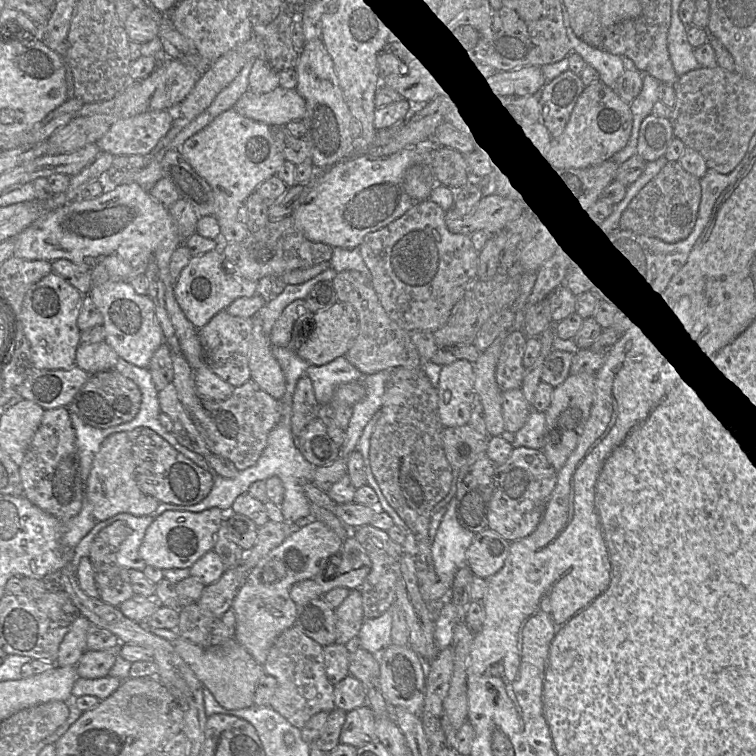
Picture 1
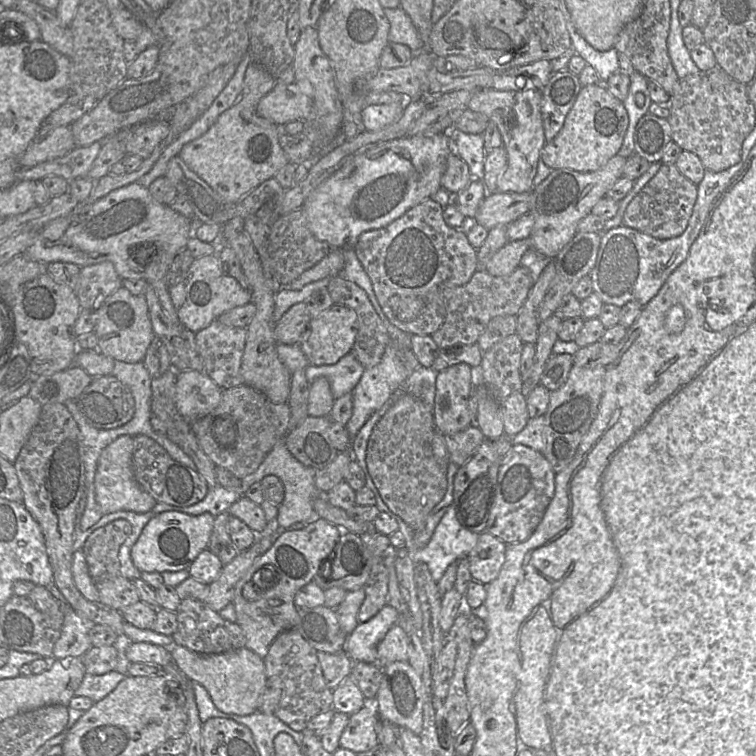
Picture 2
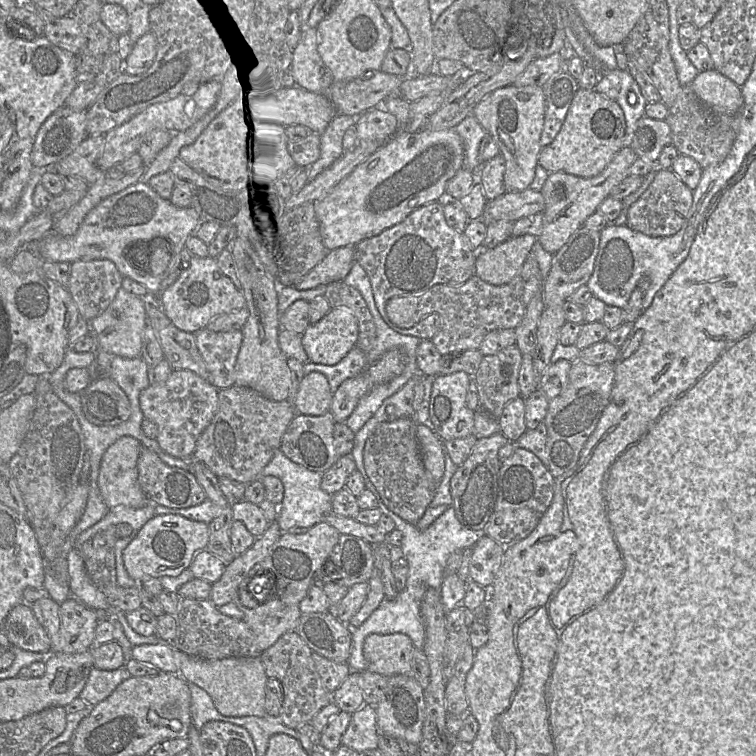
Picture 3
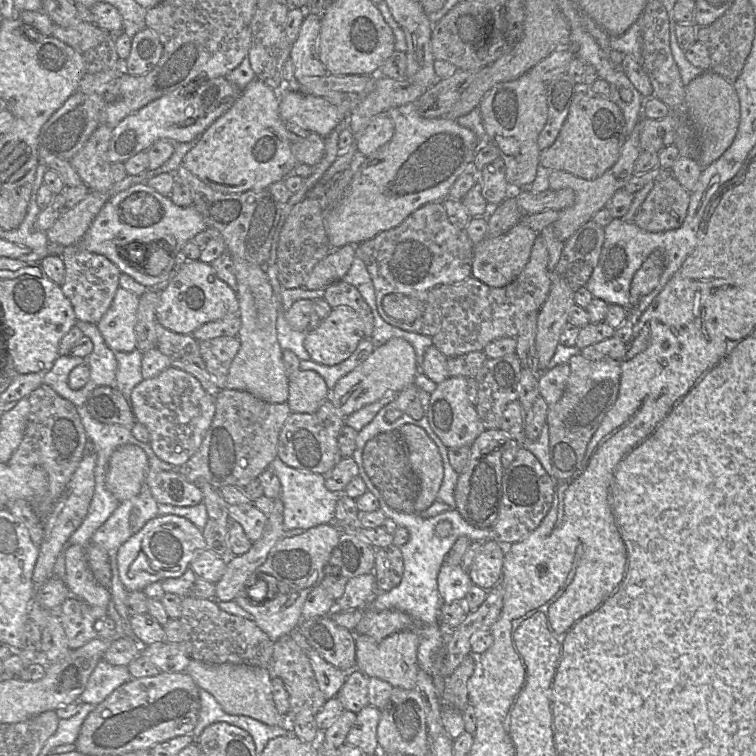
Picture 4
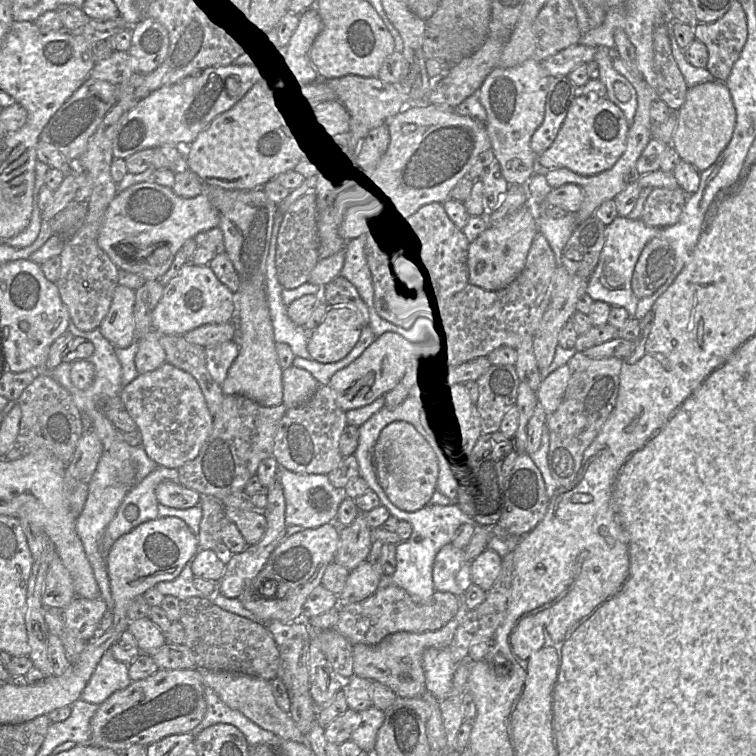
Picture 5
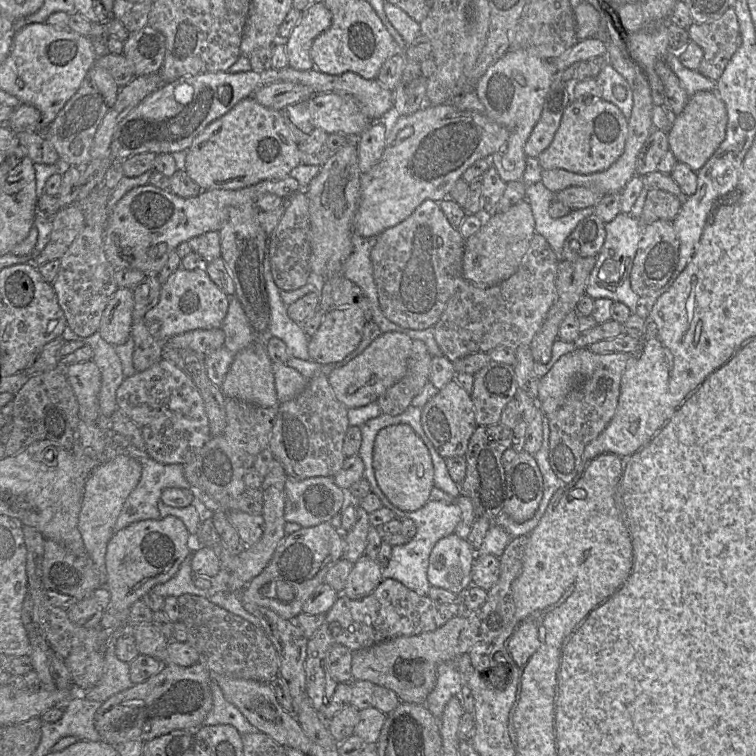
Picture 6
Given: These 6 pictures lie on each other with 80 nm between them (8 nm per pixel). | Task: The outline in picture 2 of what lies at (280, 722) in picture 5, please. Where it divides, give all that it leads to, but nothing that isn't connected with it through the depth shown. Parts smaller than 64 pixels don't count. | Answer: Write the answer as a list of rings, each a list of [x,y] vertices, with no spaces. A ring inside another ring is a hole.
[[[183,646],[169,648],[172,661],[192,682],[202,685],[215,705],[223,713],[246,716],[259,709],[267,676],[263,659],[246,647],[221,654],[199,654]]]

